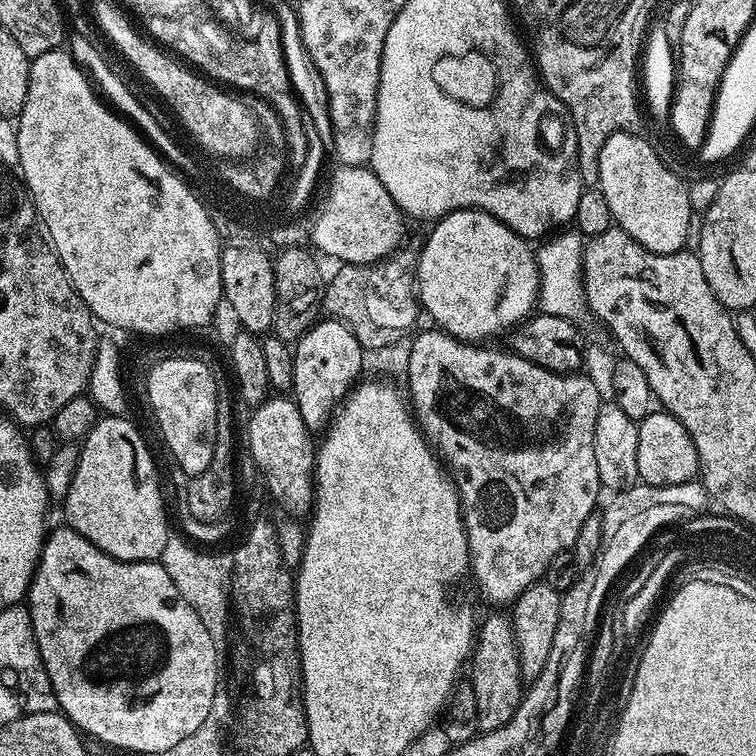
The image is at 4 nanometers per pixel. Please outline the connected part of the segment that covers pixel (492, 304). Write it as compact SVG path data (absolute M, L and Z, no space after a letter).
M477 208L451 212L449 216L442 216L435 221L431 228L432 233L420 252L420 261L414 264L418 300L423 311L429 312L449 336L465 342L480 342L483 336L496 336L504 331L507 333L513 326L519 325L526 316L523 308L531 304L533 307L540 295L536 252L528 245L531 243L507 228L498 218Z

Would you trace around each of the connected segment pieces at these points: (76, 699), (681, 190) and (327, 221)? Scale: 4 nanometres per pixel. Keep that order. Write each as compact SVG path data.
M61 526L47 533L44 549L40 551L40 563L36 565L36 574L32 577L32 587L28 590L26 607L32 619L32 629L46 674L52 683L59 711L67 716L81 733L93 736L104 744L113 744L116 748L125 748L128 752L162 752L168 754L172 747L185 743L198 730L204 721L208 707L216 701L218 685L222 680L222 664L216 661L217 637L203 626L202 619L182 598L174 582L160 562L147 560L116 560L107 556L98 546L94 546L82 534L73 528Z
M615 132L606 138L606 146L602 146L600 155L600 179L598 187L606 194L606 202L610 202L610 214L615 227L621 228L630 238L634 238L646 250L658 254L679 252L688 240L688 227L692 224L694 213L690 206L688 189L685 181L680 181L666 165L660 161L660 156L643 140L643 135L630 132Z
M337 167L328 184L328 197L316 216L316 225L310 228L310 240L316 243L315 251L342 258L344 264L375 264L391 257L404 236L406 217L390 198L386 186L372 173L371 167Z

